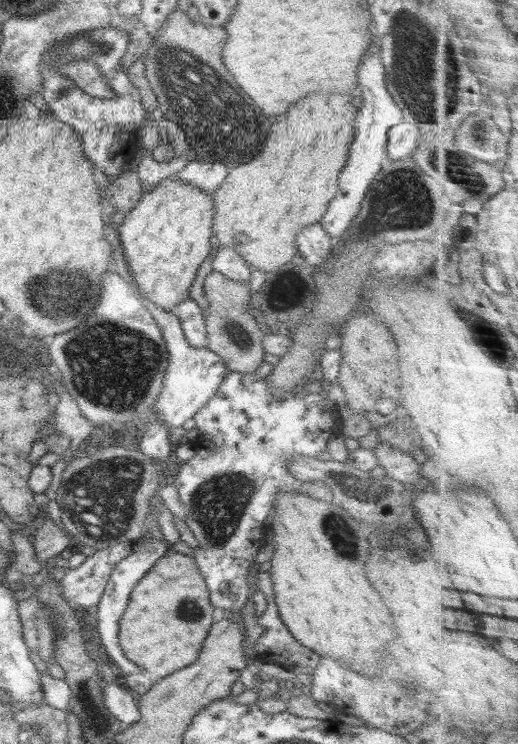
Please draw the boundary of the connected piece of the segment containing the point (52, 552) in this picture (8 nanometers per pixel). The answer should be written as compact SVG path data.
M50 518L40 521L38 530L31 537L31 541L34 545L36 558L43 563L48 559L57 558L74 543L73 538L58 529Z

